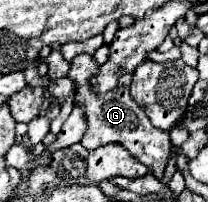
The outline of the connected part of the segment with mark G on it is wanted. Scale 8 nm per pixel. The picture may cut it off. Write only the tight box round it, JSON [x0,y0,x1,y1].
[67,54,171,178]

